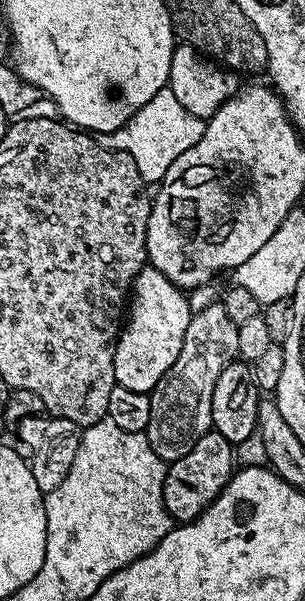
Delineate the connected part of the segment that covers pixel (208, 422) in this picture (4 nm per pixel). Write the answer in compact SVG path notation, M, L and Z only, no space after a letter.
M212 304L204 311L192 314L190 323L186 327L186 339L182 339L182 351L178 351L178 359L162 375L162 379L152 388L150 394L150 423L147 427L148 442L163 461L171 463L177 461L202 435L206 435L212 429L212 395L214 383L218 381L218 375L238 357L238 331L235 323L226 315L223 304Z

